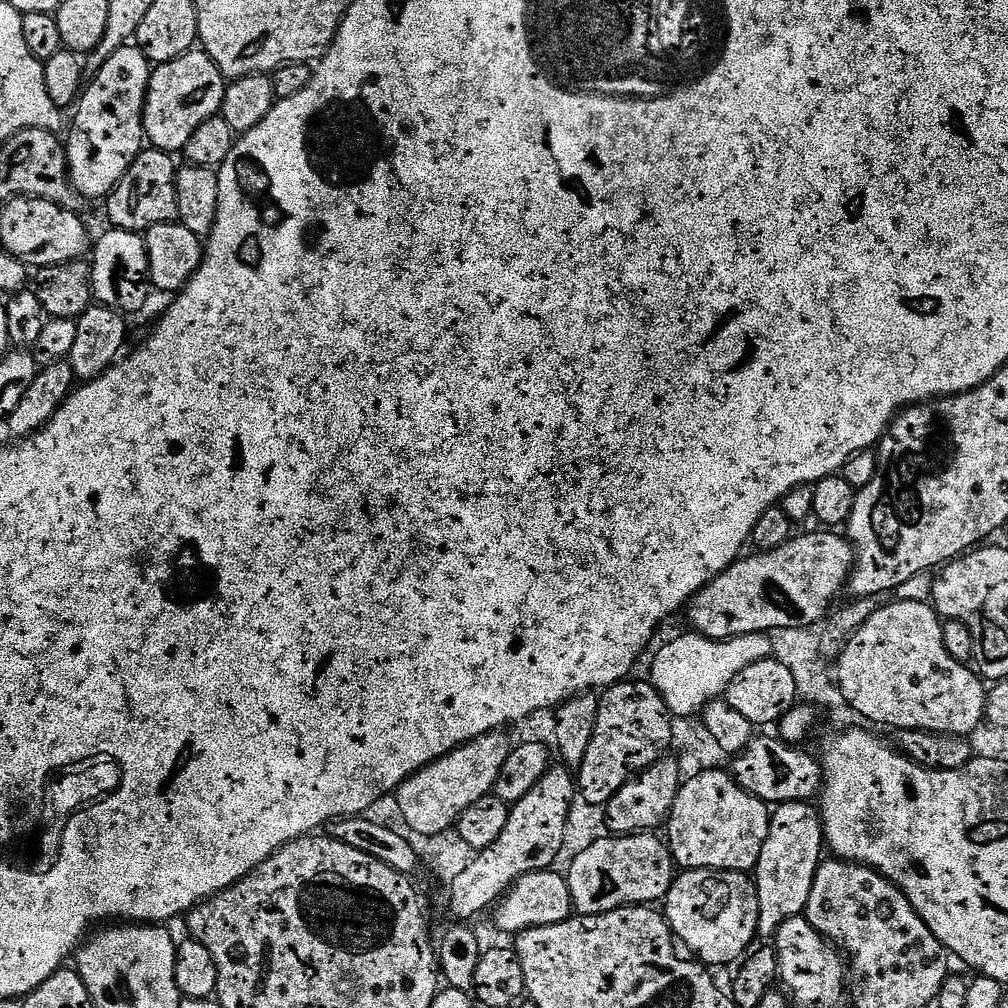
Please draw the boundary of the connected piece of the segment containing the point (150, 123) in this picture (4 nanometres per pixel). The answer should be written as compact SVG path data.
M193 50L152 69L144 103L144 135L151 147L169 154L183 153L186 142L202 122L220 115L220 107L228 89L221 65L212 61L204 50Z

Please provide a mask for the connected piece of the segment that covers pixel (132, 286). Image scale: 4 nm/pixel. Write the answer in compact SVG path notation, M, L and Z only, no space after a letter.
M108 228L90 252L90 282L93 299L122 314L138 312L148 300L149 256L145 237L141 233Z

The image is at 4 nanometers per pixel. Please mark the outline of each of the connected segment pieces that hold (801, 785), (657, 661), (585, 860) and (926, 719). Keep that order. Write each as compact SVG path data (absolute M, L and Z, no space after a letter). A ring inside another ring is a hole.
M757 735L750 746L746 746L746 750L731 761L731 775L748 793L757 796L769 806L789 804L791 800L811 801L822 792L822 764L817 757L815 760L802 749L804 748L789 744L775 735Z
M697 632L689 633L666 643L655 654L648 676L673 717L699 715L709 701L727 693L730 682L746 666L773 655L771 640L765 633L740 635L730 640L712 640Z
M637 832L635 834L607 834L600 841L594 842L589 849L582 850L574 859L574 864L566 870L566 879L570 886L570 898L573 909L582 916L601 916L616 908L629 906L652 906L663 901L660 892L668 895L672 881L668 879L668 861L671 852L664 856L667 843L656 834ZM656 848L656 852L648 852ZM656 876L656 880L652 880ZM648 884L656 884L648 892Z
M893 599L891 603L888 605L885 603L876 612L870 614L869 620L847 638L844 644L846 646L840 652L840 661L836 664L836 670L834 668L834 680L845 698L847 707L851 710L853 708L858 715L865 716L866 719L873 720L876 724L885 724L886 727L892 728L891 730L913 728L914 730L926 730L927 732L937 732L938 734L971 737L973 735L972 731L979 726L980 720L982 724L986 716L985 681L969 665L950 658L950 654L944 645L944 624L931 603L908 602L898 599Z

